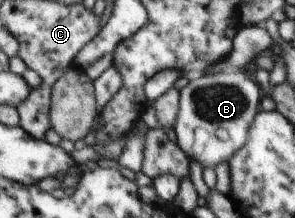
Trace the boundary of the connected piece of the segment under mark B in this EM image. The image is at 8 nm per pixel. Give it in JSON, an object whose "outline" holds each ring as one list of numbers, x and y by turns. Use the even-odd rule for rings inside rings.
{"outline":[[233,69,220,73,204,72,202,74,202,77,189,81,186,86,181,89,180,93,180,111,178,112,176,123,173,126,177,136,176,142,178,143,178,145,183,149,183,152,186,152,190,156,191,160,201,163,203,165,203,168,213,169,215,168,215,166,217,166,217,164,221,164,221,162,228,162,228,160,231,158,231,155,233,155,236,150,239,150,239,148,241,148,241,146,246,143,248,126,251,124,253,117,260,110,260,99,262,97,260,88,257,86,257,84,253,83,249,78,247,78,247,76,245,76,242,69]]}

